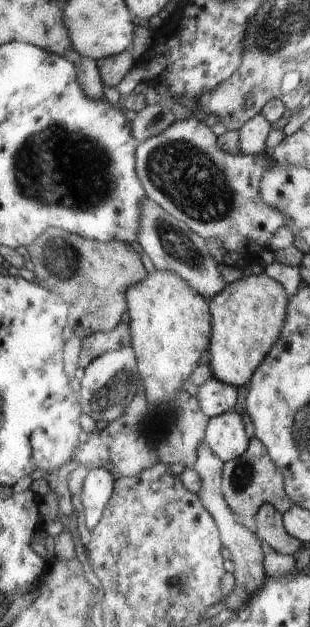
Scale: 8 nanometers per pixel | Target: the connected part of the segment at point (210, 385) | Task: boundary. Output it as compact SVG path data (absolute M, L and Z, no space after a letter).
M212 376L199 387L197 399L208 417L216 417L233 410L237 404L236 386L221 382Z

